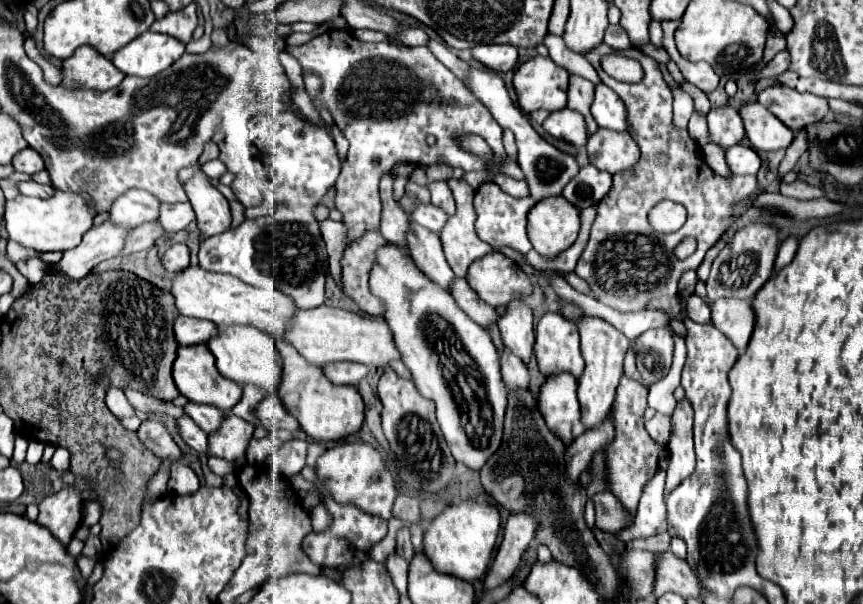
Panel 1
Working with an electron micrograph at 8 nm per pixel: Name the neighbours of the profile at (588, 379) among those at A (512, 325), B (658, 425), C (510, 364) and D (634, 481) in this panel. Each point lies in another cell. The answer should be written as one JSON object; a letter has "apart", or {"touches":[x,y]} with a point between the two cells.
{"A":"apart","B":"apart","C":"apart","D":{"touches":[616,391]}}

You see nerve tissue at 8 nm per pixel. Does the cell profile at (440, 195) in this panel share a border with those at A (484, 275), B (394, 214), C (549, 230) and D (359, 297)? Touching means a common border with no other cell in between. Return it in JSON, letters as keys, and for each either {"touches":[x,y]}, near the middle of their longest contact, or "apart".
{"A":"apart","B":"apart","C":"apart","D":"apart"}

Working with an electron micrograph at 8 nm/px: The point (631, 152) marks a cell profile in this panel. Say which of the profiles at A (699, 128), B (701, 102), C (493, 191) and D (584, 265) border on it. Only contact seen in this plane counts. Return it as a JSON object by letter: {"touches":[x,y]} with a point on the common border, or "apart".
{"A":"apart","B":"apart","C":"apart","D":{"touches":[639,151]}}

